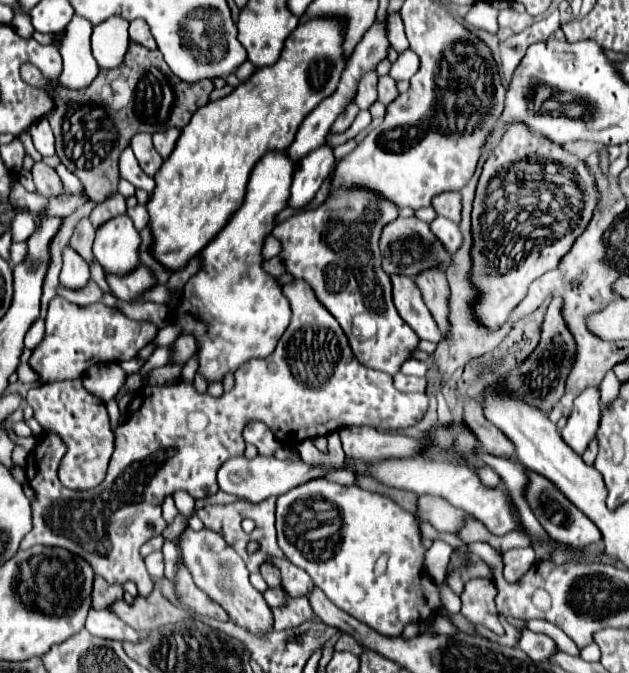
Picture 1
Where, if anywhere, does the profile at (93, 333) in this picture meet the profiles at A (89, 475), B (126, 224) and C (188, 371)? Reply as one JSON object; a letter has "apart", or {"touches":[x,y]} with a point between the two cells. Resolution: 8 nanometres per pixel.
{"A":{"touches":[59,380]},"B":"apart","C":"apart"}

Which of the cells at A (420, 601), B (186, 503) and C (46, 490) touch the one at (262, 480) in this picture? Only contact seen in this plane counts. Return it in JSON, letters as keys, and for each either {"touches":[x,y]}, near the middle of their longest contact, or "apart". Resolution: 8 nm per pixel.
{"A":{"touches":[298,485]},"B":"apart","C":{"touches":[221,466]}}

